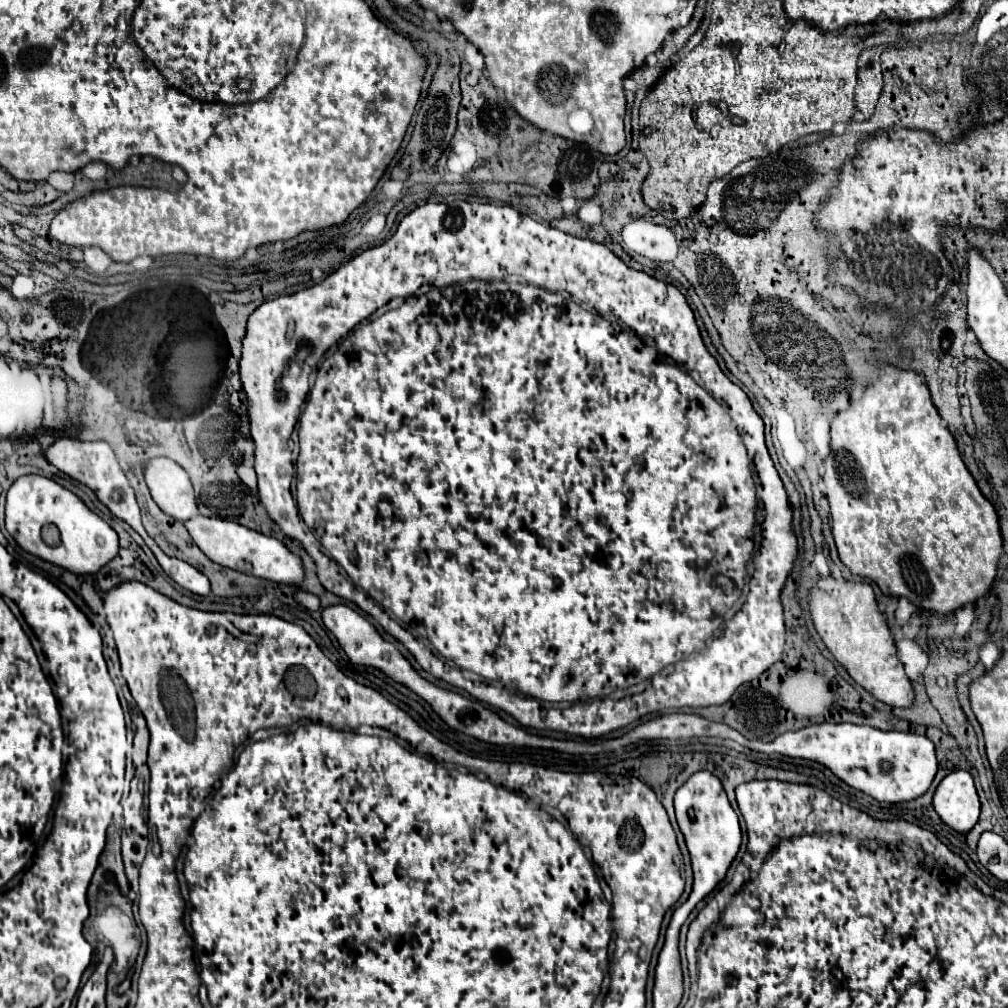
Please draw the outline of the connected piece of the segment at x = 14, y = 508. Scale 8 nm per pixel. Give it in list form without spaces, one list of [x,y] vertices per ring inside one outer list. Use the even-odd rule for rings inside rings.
[[[39,475],[19,477],[11,485],[7,493],[7,507],[5,507],[5,529],[23,551],[43,561],[49,561],[53,565],[59,565],[75,575],[97,573],[119,553],[117,533],[101,517],[89,511],[85,503],[69,489]],[[47,523],[57,525],[61,531],[61,545],[55,549],[47,547],[41,539],[41,529]]]

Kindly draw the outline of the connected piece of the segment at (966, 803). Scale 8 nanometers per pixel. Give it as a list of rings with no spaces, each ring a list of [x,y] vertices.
[[[969,771],[949,773],[935,789],[933,809],[951,829],[967,833],[979,819],[981,803]]]

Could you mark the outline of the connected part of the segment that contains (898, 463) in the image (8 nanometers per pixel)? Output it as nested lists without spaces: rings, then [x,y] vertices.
[[[881,365],[877,381],[865,389],[863,397],[857,401],[851,401],[851,405],[831,421],[831,453],[825,459],[823,481],[827,485],[827,501],[831,505],[831,529],[833,529],[835,545],[839,551],[839,559],[849,567],[849,571],[853,575],[875,581],[879,585],[879,589],[883,591],[883,595],[907,597],[917,609],[935,611],[935,615],[951,615],[957,609],[961,609],[969,603],[975,603],[979,597],[983,597],[991,591],[995,575],[997,575],[999,557],[1003,551],[999,517],[995,513],[995,507],[979,491],[977,483],[973,481],[973,475],[967,471],[967,467],[959,455],[957,443],[955,443],[953,435],[949,433],[949,429],[941,423],[941,415],[937,413],[937,409],[931,401],[929,389],[919,373],[903,371],[893,365]]]

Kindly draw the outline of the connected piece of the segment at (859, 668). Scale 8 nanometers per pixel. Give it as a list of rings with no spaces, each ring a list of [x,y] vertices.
[[[821,577],[811,591],[811,615],[817,633],[825,641],[833,657],[847,669],[851,679],[869,691],[877,701],[891,707],[911,707],[915,693],[903,663],[897,657],[895,639],[883,613],[877,607],[873,589],[869,583],[835,581],[833,577]]]

